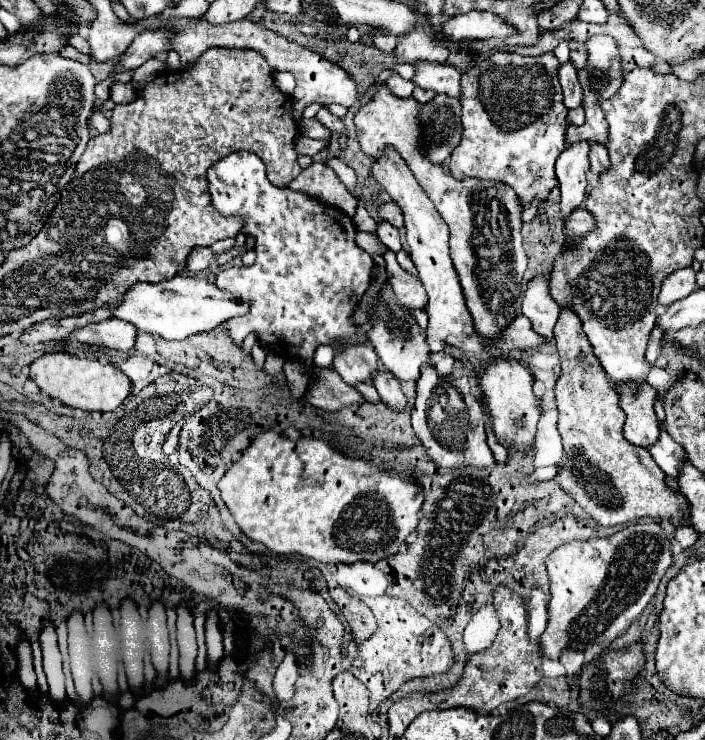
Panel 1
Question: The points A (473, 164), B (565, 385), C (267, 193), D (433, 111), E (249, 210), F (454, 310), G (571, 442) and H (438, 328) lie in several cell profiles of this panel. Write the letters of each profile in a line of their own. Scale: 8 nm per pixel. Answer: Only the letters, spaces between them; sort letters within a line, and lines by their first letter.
A
B G
C E
D
F H

